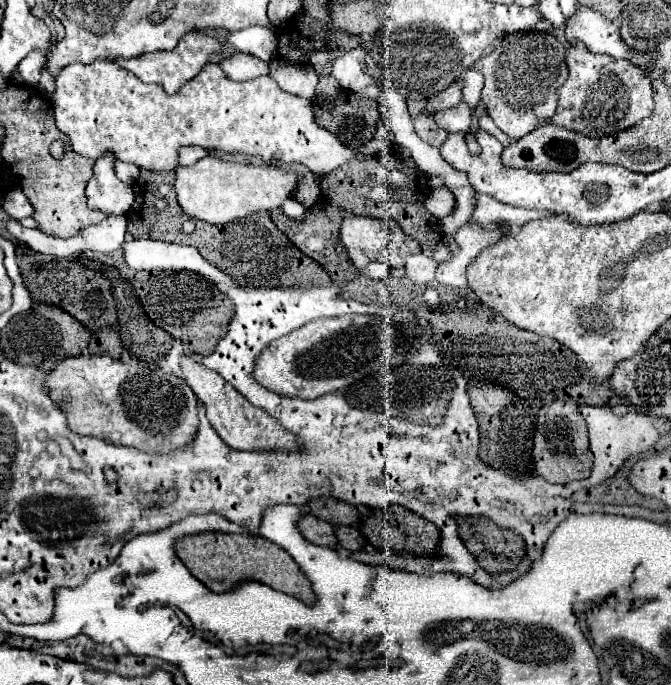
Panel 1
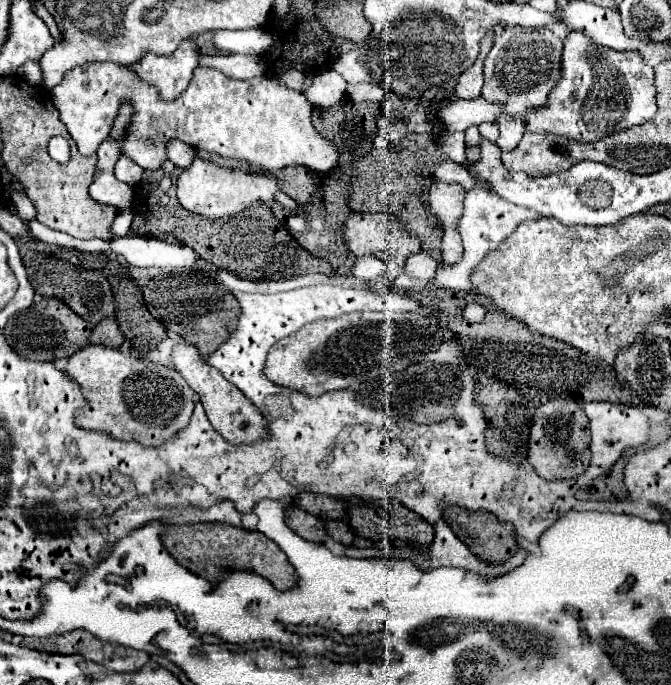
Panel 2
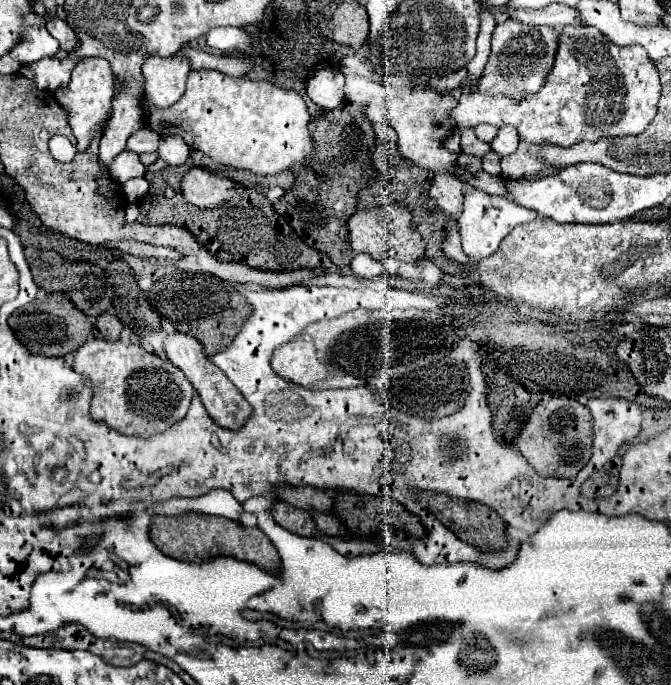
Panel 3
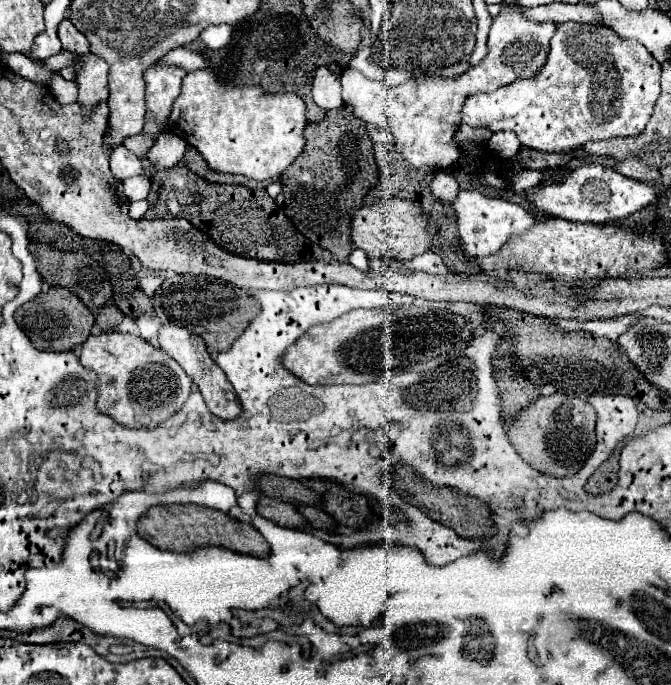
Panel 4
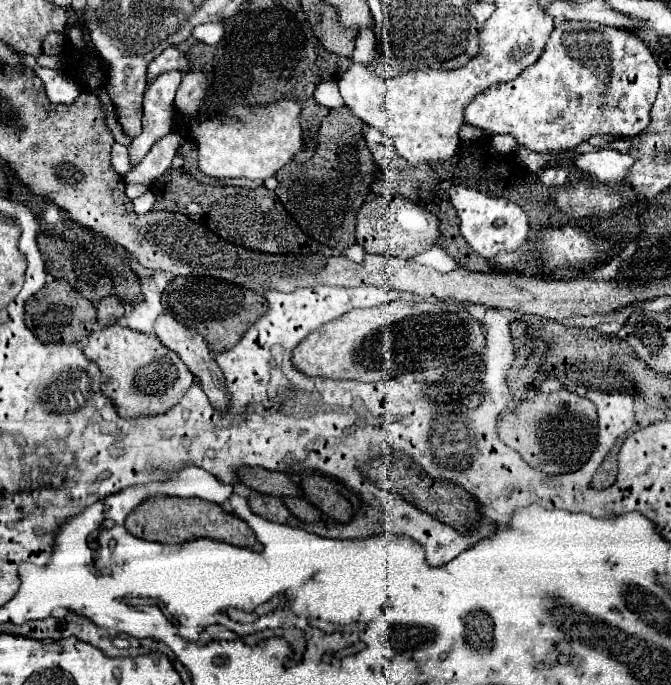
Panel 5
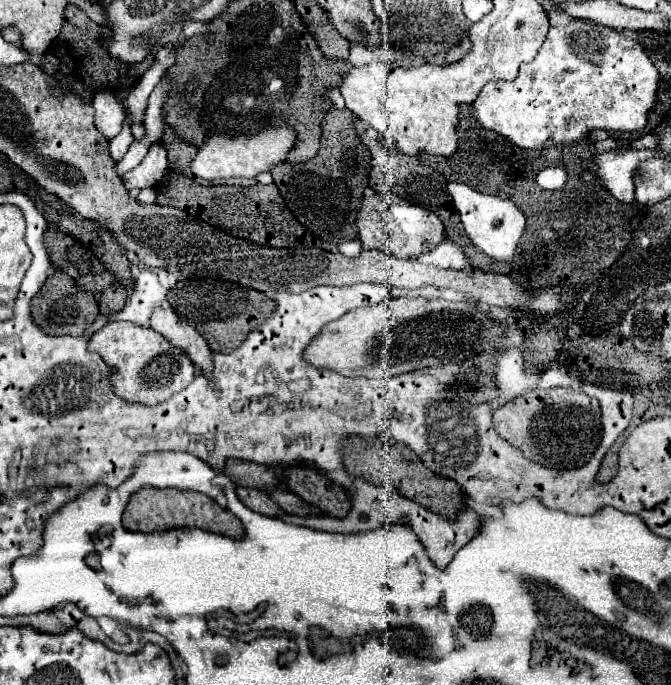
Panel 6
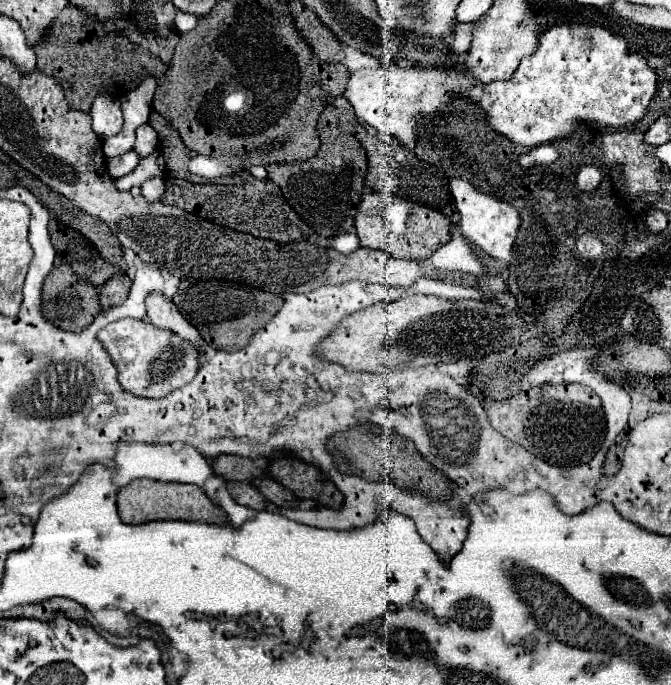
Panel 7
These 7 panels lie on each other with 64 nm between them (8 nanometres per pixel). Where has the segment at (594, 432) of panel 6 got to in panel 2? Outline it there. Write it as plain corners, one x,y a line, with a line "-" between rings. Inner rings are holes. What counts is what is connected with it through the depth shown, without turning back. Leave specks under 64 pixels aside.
548,400
538,406
534,416
534,426
530,430
528,460
534,470
546,480
576,478
586,472
590,464
590,428
584,410
574,400

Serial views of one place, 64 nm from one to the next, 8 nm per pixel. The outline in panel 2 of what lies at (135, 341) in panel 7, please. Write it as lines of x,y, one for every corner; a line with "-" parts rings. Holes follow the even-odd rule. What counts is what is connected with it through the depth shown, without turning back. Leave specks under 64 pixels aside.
92,346
78,350
62,368
82,390
86,404
76,412
76,424
84,430
100,430
116,440
136,440
144,446
158,446
188,426
194,412
194,390
180,372
142,362
122,348

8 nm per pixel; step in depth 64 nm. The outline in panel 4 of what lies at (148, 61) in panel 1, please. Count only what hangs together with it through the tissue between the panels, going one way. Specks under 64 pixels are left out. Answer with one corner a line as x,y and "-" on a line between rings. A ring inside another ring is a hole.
152,64
144,70
146,80
146,126
144,132
158,136
166,128
166,116
172,110
172,102
180,96
182,78
186,70
180,66

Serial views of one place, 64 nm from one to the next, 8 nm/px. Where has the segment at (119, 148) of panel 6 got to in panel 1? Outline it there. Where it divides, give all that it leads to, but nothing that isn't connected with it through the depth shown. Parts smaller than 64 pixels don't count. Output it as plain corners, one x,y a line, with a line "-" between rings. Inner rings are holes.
116,162
114,172
118,174
118,180
128,182
128,184
138,178
138,166
132,166
132,164
126,164
126,162

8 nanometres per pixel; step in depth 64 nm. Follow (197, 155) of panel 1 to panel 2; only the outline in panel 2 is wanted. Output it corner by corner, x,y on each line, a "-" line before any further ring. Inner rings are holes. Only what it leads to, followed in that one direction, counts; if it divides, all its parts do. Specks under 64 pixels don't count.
170,142
168,144
168,158
174,166
188,168
192,164
192,160
196,158
196,150
188,144
182,144
182,142

